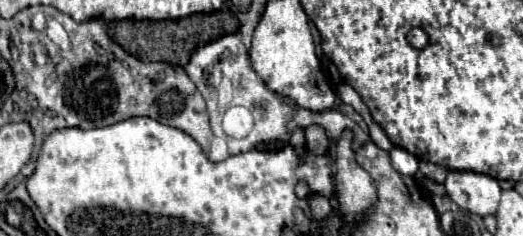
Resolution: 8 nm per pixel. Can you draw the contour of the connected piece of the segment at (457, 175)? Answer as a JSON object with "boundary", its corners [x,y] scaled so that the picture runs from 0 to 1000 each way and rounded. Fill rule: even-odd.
{"boundary":[[[859,725],[851,801],[881,886],[897,886],[912,911],[943,911],[958,835],[950,758],[904,725]]]}

